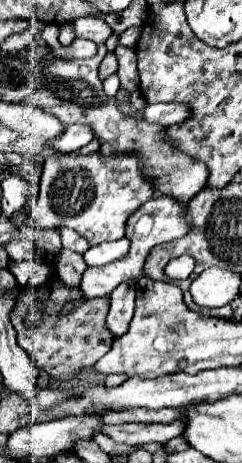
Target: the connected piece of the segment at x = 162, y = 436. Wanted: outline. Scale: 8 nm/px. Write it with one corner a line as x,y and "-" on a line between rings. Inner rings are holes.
182,418
170,424
120,424
120,426
104,426
104,434
108,434
114,442
122,442
126,446
142,446
150,442
168,442
176,436
182,436
186,422

